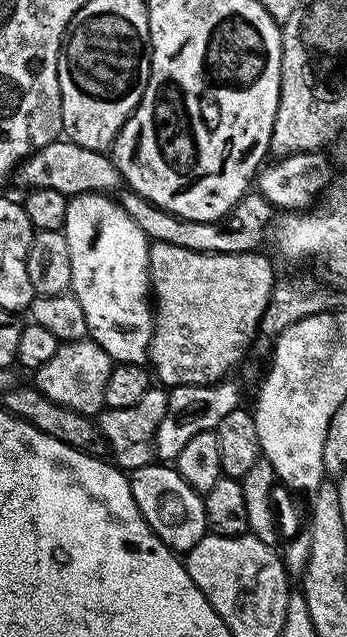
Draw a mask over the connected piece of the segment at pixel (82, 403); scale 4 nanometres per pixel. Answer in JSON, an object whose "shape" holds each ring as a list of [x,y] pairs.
{"shape":[[[93,339],[60,343],[57,354],[53,354],[45,366],[34,369],[33,384],[45,394],[45,398],[53,398],[53,402],[69,406],[69,410],[77,410],[77,414],[95,418],[105,407],[105,390],[109,386],[112,367],[111,356],[105,354]]]}

